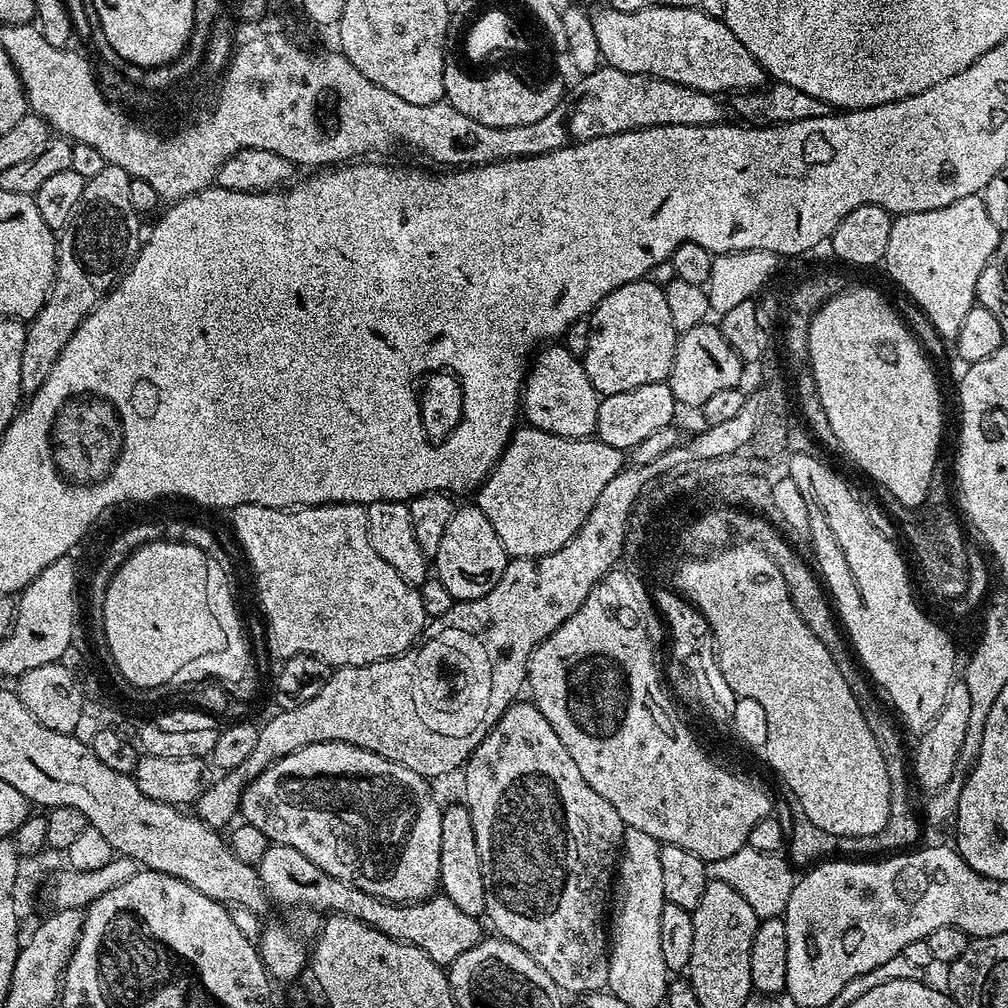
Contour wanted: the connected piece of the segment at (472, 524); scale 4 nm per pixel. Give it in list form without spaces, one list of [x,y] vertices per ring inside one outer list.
[[[460,506],[450,518],[446,534],[442,534],[438,554],[434,557],[434,576],[440,579],[441,586],[452,595],[453,601],[480,599],[489,594],[502,578],[509,559],[507,550],[503,548],[486,514],[477,506]]]

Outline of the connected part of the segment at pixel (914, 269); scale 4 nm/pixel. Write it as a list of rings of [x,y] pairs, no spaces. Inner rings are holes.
[[[983,195],[958,198],[958,202],[938,210],[897,215],[882,264],[888,267],[893,282],[924,311],[937,334],[952,342],[962,326],[962,318],[977,303],[978,278],[1001,235],[1000,228],[990,222],[990,214],[986,214]]]

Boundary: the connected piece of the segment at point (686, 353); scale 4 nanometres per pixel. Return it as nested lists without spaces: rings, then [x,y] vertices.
[[[705,322],[679,333],[674,354],[674,366],[666,383],[674,394],[677,405],[703,409],[706,398],[718,394],[718,390],[741,387],[746,365],[732,349],[730,342],[715,323]]]

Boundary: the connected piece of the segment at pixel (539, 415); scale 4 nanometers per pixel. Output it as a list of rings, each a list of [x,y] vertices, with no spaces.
[[[561,344],[541,347],[535,353],[522,389],[522,416],[538,431],[552,432],[564,439],[586,440],[596,431],[602,397],[590,382],[581,357],[577,353],[575,356],[571,347]]]

